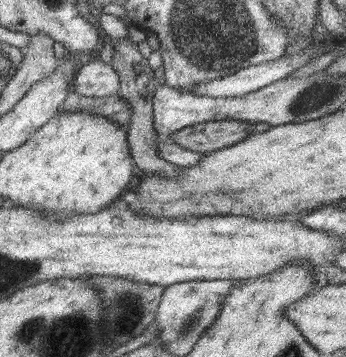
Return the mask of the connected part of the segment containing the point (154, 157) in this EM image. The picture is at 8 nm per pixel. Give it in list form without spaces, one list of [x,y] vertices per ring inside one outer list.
[[[108,35],[104,42],[110,40],[115,47],[114,57],[110,65],[118,72],[121,84],[117,94],[127,101],[131,107],[131,118],[127,132],[128,146],[138,169],[145,173],[162,175],[162,177],[180,177],[182,169],[158,156],[156,143],[170,143],[169,136],[164,138],[154,129],[153,122],[153,94],[157,85],[157,79],[154,78],[154,70],[150,67],[149,61],[142,56],[138,50],[137,43],[133,42],[128,36],[122,39],[112,39]]]

